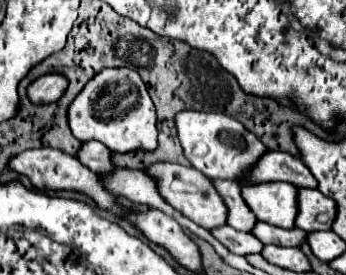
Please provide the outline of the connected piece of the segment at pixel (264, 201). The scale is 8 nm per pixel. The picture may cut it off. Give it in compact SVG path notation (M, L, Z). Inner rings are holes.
M284 182L248 184L242 186L242 198L258 220L280 228L294 228L298 212L296 186Z

